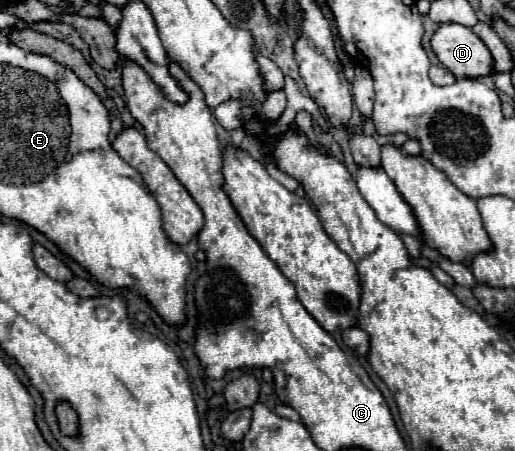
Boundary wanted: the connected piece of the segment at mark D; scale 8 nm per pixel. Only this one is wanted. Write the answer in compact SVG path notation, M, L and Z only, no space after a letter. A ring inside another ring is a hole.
M440 25L432 37L432 49L456 79L478 79L494 73L492 53L484 41L464 25Z

